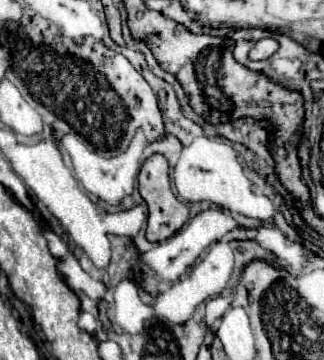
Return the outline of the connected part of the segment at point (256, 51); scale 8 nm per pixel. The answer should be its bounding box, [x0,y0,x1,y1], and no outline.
[249,39,279,61]

